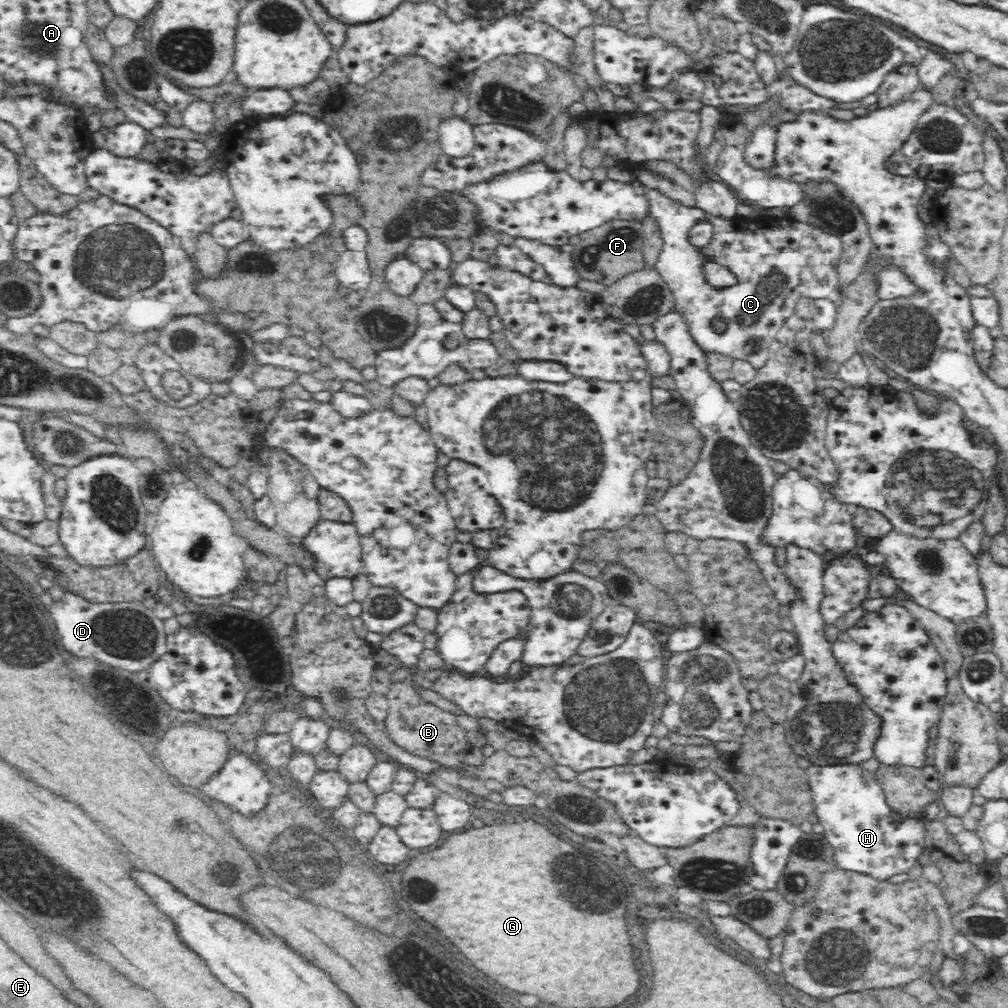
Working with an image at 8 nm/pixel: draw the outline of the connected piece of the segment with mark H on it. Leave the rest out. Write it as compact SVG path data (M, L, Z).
M813 764L805 769L813 796L815 814L824 830L823 836L834 848L834 863L842 870L870 874L871 877L886 881L895 874L907 872L918 864L925 843L923 824L915 815L907 815L904 820L892 820L892 808L886 803L886 794L873 772L856 764L838 764L838 766L820 766Z

